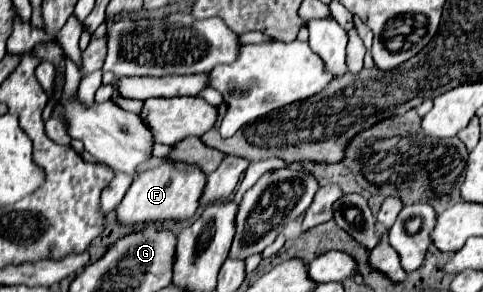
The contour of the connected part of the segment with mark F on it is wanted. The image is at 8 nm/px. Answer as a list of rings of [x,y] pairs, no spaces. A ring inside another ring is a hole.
[[[161,164],[153,170],[147,170],[133,180],[125,198],[117,206],[117,218],[123,224],[137,224],[147,220],[169,220],[169,218],[189,220],[199,208],[199,198],[203,194],[205,180],[207,176],[199,168],[179,170],[171,164]]]

